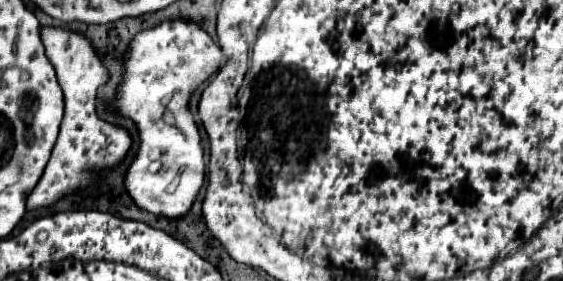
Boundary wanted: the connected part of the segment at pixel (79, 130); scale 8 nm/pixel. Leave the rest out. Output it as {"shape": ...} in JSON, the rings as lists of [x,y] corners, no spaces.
{"shape":[[[42,28],[42,42],[64,92],[66,108],[48,166],[28,198],[28,210],[50,206],[62,196],[88,186],[92,180],[96,180],[94,168],[118,166],[132,144],[132,138],[124,128],[108,124],[96,114],[96,92],[102,84],[108,82],[108,72],[100,62],[92,42],[62,28]]]}

